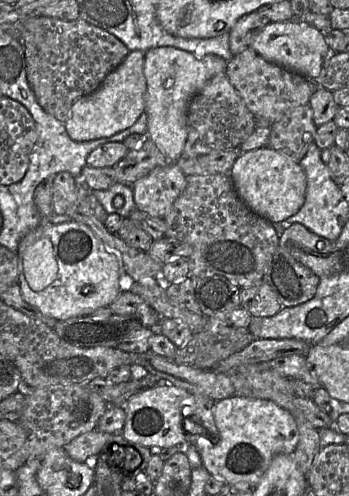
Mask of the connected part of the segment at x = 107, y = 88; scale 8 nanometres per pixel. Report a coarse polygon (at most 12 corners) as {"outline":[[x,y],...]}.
{"outline":[[133,50],[65,122],[76,142],[110,137],[145,110],[144,53]]}

